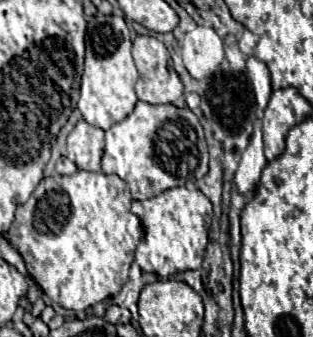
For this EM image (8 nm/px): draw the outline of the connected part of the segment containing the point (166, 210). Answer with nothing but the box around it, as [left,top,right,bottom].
[131,187,213,278]

